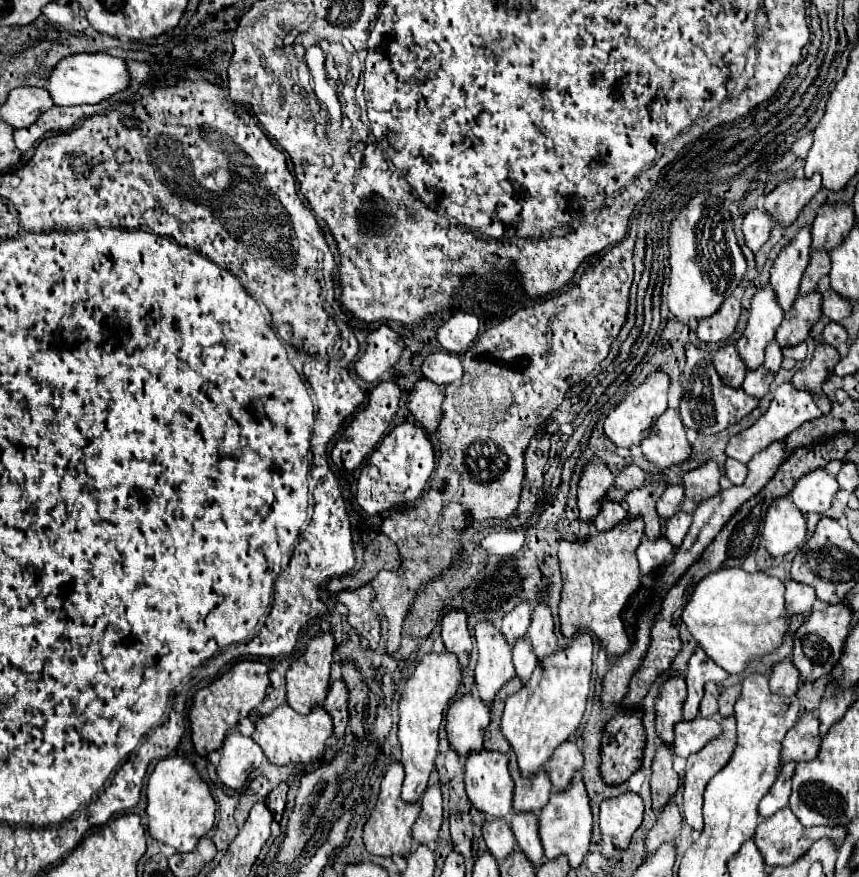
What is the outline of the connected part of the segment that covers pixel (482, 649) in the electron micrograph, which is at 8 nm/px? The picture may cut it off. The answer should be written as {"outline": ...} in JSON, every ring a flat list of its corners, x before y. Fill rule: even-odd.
{"outline":[[479,622,475,626,475,640,479,648,479,660,475,668,475,688,479,698,491,706,495,694,515,676,511,664,511,646,505,642,501,630,491,622]]}

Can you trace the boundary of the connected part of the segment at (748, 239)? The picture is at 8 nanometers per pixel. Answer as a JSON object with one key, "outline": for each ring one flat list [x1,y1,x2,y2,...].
{"outline":[[755,208,747,212,741,230,745,236,745,244,751,248,751,252,757,252,769,240,771,226,773,226,773,218,765,210]]}

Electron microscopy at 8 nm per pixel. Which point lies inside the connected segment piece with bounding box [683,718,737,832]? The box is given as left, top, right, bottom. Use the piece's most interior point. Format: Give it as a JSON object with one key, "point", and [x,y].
{"point":[700,768]}

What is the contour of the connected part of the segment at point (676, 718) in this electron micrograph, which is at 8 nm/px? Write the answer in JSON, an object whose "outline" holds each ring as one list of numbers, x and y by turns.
{"outline":[[673,674,661,688,661,694,655,704,657,712,657,734,661,742,669,742,669,748,673,746,673,726,683,720,681,706,685,704,685,678,683,674]]}

